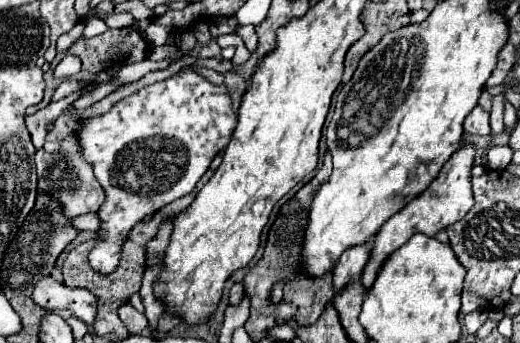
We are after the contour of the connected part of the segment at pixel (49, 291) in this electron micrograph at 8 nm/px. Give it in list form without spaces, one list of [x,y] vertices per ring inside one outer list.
[[[45,277],[35,285],[33,301],[49,311],[67,309],[87,325],[95,321],[95,311],[97,311],[95,295],[83,291],[83,287],[67,287],[51,277]]]

